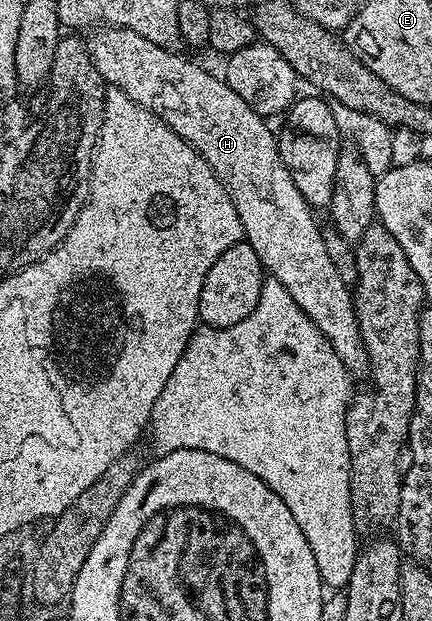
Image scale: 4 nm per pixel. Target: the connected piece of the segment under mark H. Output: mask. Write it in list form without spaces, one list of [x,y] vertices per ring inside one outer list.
[[[103,25],[91,33],[87,48],[104,84],[117,88],[165,121],[206,161],[229,193],[229,201],[233,201],[233,209],[241,217],[244,240],[257,253],[264,272],[289,289],[289,297],[321,329],[348,373],[366,376],[371,369],[369,353],[365,341],[361,341],[352,288],[329,258],[323,231],[315,224],[316,212],[295,188],[279,156],[276,132],[267,128],[268,120],[241,101],[220,76],[218,79],[190,63],[179,51],[161,49],[161,45],[145,41],[133,29]]]

